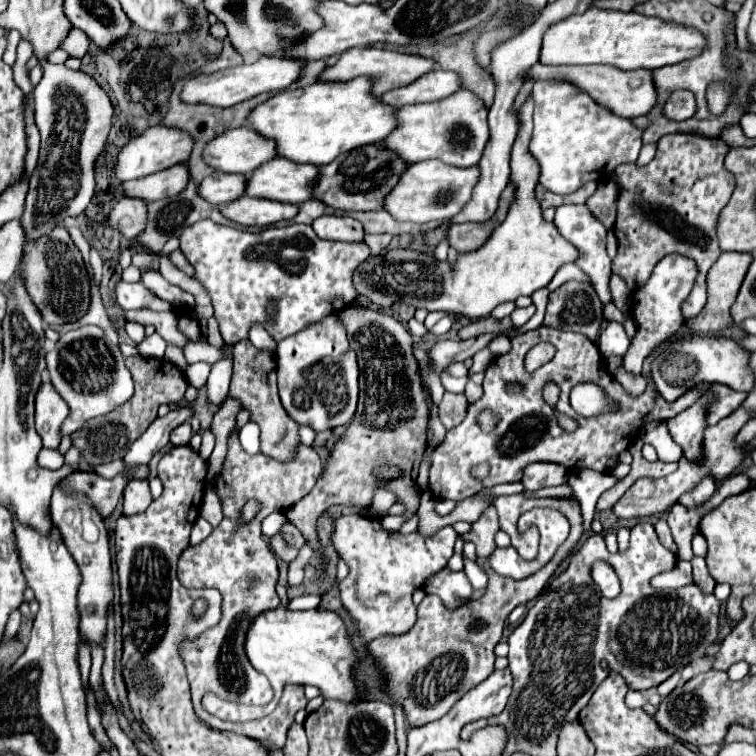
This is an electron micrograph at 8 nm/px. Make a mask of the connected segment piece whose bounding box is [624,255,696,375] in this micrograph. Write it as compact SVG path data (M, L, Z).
M668 255L654 267L648 283L632 295L632 319L636 325L636 337L634 337L628 353L624 355L624 367L628 373L640 375L644 357L656 345L672 339L680 331L680 327L684 323L680 305L688 297L688 293L694 285L694 279L696 279L696 263L692 259L682 257L682 255Z

